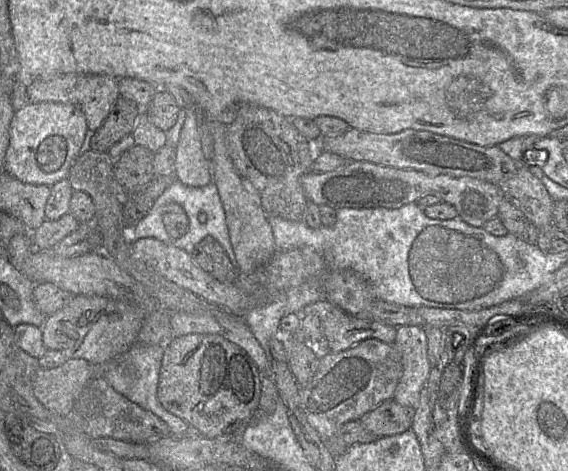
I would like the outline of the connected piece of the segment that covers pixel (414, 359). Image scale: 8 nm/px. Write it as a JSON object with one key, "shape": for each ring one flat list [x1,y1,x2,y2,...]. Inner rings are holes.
{"shape":[[423,326,397,327,393,344,401,354,403,371,392,399,402,406,416,410,420,391,426,385,431,369]]}

